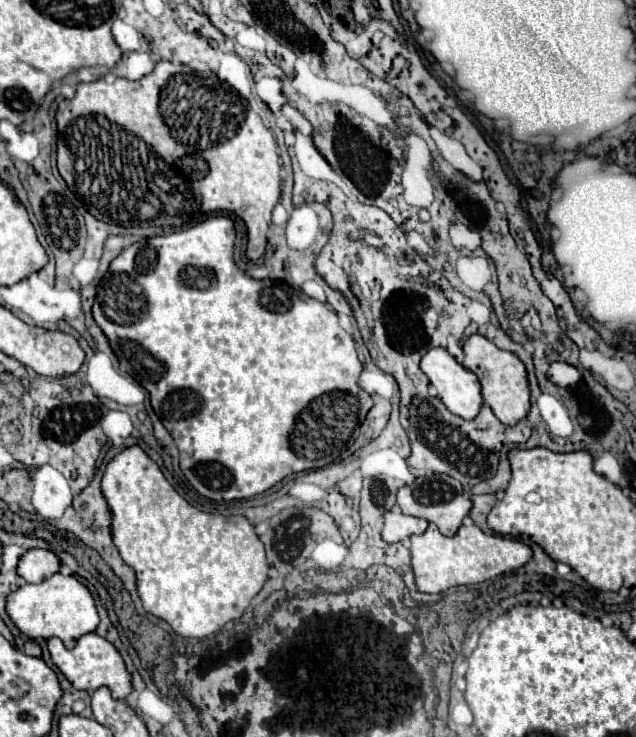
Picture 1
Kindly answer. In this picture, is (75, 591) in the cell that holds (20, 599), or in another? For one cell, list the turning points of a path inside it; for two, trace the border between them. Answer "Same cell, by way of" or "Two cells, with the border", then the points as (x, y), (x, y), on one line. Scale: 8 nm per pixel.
Same cell, by way of (48, 598)

